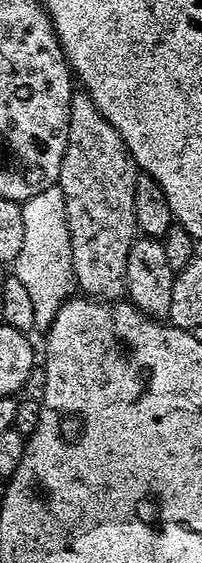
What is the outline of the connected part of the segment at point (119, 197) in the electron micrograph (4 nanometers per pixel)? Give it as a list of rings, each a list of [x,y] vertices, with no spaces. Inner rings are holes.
[[[73,93],[66,152],[59,168],[57,186],[65,200],[67,226],[71,237],[73,279],[85,295],[97,300],[118,300],[125,295],[127,254],[138,237],[135,188],[139,175],[139,167],[117,130],[98,112],[97,106],[87,94]]]

